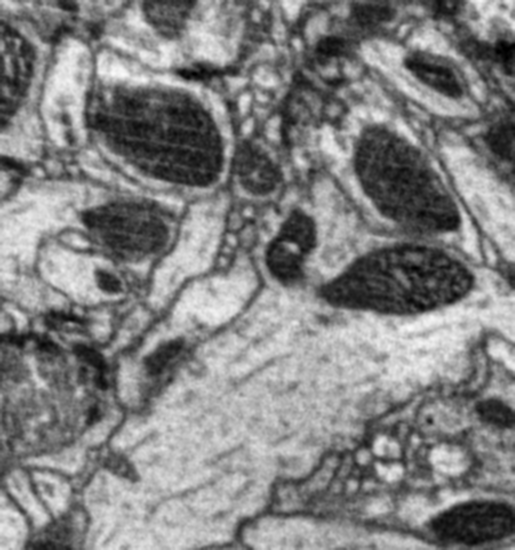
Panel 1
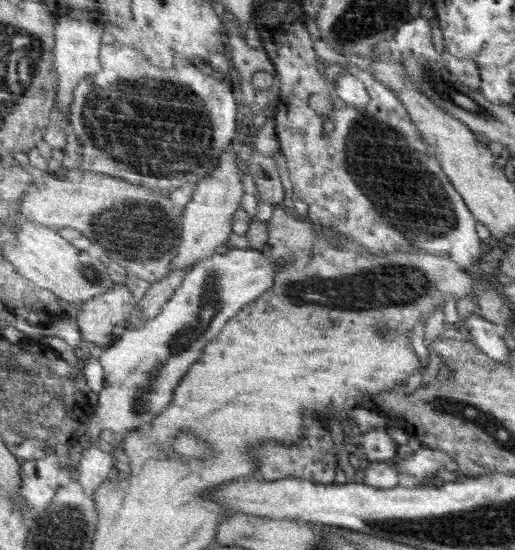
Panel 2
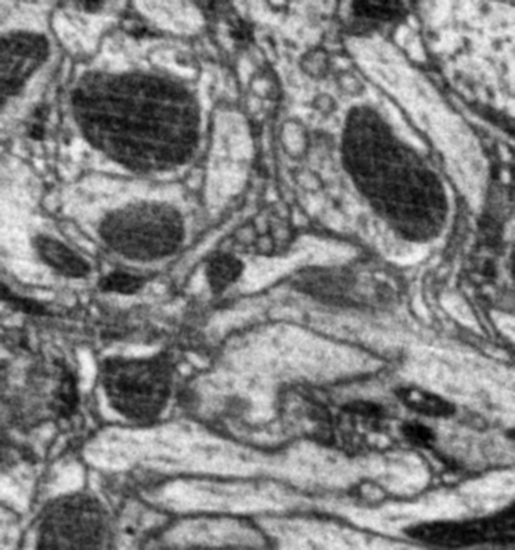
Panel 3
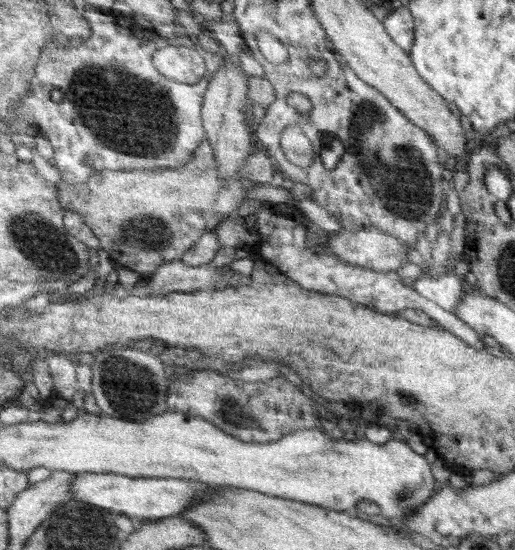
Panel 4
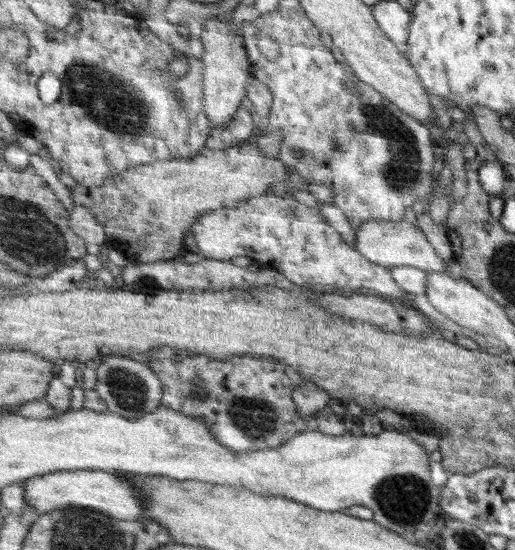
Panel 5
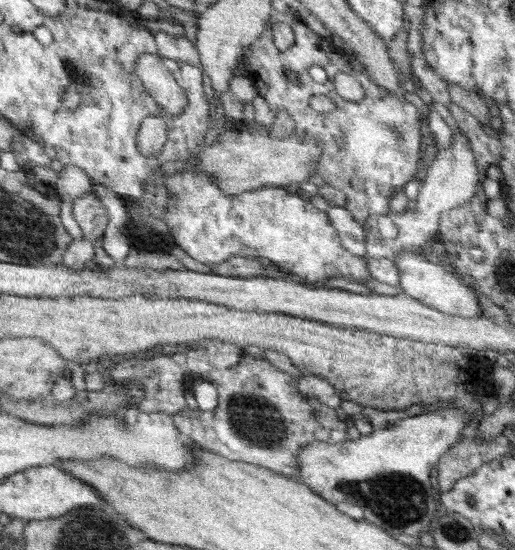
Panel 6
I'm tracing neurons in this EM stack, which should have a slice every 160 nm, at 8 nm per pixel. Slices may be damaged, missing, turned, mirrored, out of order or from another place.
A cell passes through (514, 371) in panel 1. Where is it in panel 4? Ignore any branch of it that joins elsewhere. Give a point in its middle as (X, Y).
(446, 291)

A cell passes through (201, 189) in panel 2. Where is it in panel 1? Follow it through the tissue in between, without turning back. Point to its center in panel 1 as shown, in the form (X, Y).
(199, 243)

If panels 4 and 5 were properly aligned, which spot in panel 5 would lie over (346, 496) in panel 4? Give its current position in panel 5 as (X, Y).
(346, 496)

